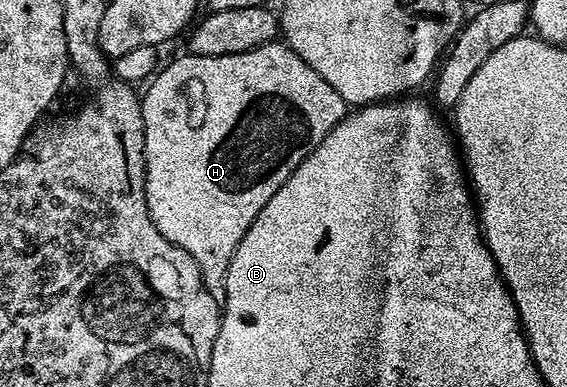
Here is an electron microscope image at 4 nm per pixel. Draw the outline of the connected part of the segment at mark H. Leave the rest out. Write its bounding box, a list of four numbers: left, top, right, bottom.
[141,42,349,302]

